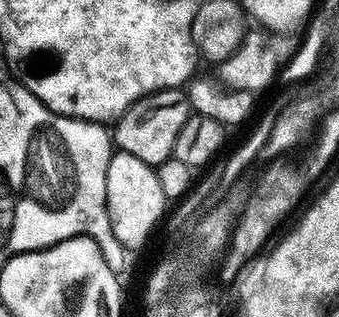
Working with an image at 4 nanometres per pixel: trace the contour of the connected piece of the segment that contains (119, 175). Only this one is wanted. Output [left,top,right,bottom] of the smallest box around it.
[106,150,168,248]

